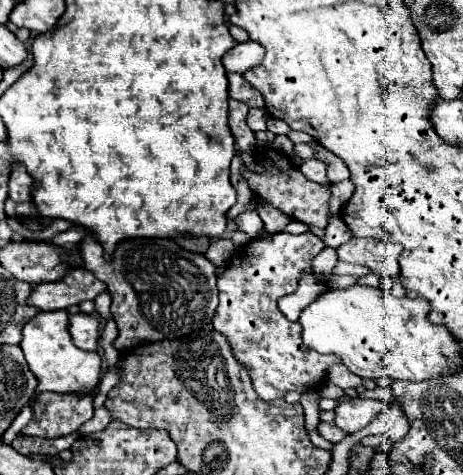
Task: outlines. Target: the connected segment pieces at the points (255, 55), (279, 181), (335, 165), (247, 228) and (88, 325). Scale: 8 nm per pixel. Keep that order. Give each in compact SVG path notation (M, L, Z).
M243 42L237 44L235 48L231 48L225 56L223 56L223 66L227 72L239 72L245 74L251 66L255 66L257 62L263 60L263 46L259 46L257 42Z
M277 160L277 170L273 174L253 174L245 170L245 178L257 198L271 202L275 208L285 212L291 220L299 220L305 224L313 224L319 228L327 226L329 220L329 198L331 198L331 186L319 186L311 180L307 180L297 166L293 166L289 160Z
M327 156L325 160L329 162L327 178L329 178L329 182L331 182L331 184L335 184L335 182L341 182L341 180L347 180L347 178L349 178L349 170L347 170L347 166L345 166L339 158L335 158L335 156Z
M251 210L251 212L243 212L243 216L239 216L235 224L239 226L241 232L249 234L251 238L253 238L255 232L261 230L261 226L263 226L263 222L261 222L261 218L259 218L259 214L257 214L255 210Z
M73 314L69 316L69 334L81 350L97 350L99 340L99 322L95 316Z

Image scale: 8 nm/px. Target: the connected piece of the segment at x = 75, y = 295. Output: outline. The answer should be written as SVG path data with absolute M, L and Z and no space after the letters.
M79 266L65 274L59 282L35 286L27 302L43 312L65 310L83 300L95 300L105 290L107 286L103 286L103 282L99 282L87 268Z

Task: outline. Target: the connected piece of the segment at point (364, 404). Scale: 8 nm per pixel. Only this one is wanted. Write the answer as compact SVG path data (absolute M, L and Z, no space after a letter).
M363 398L347 400L335 408L337 414L335 424L347 434L355 434L361 428L365 428L371 420L375 420L383 410L385 404L379 400L363 400Z

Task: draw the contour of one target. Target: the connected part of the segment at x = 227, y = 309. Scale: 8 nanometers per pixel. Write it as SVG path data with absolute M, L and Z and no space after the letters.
M277 232L261 236L237 248L227 270L219 276L219 306L215 310L213 328L227 336L233 356L251 370L255 392L271 402L285 398L287 392L319 390L327 378L327 370L339 364L341 358L333 354L319 354L303 344L301 326L289 322L277 308L279 298L297 290L303 268L311 270L311 260L325 248L313 232L289 234Z

